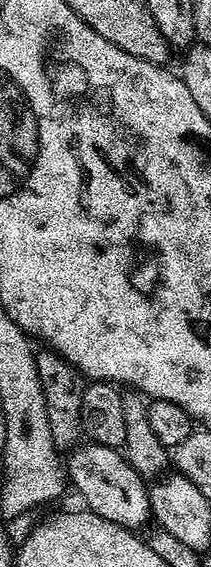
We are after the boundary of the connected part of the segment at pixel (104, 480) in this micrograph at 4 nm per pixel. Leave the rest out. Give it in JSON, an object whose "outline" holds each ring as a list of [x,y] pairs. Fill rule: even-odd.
{"outline":[[[83,443],[70,450],[68,457],[71,458],[68,461],[66,458],[65,461],[66,476],[70,484],[72,481],[76,491],[83,496],[83,501],[87,504],[84,506],[90,512],[132,531],[139,531],[146,521],[152,520],[148,486],[120,450],[94,443]]]}

